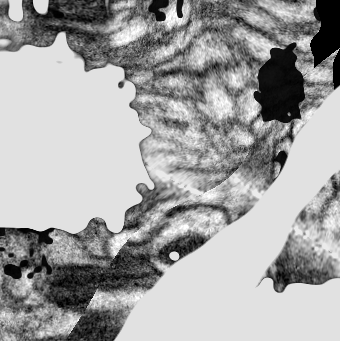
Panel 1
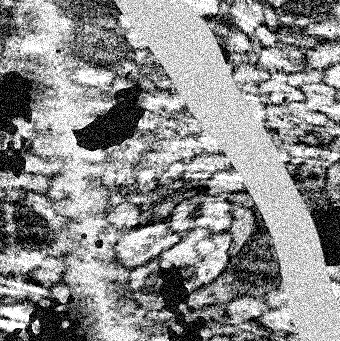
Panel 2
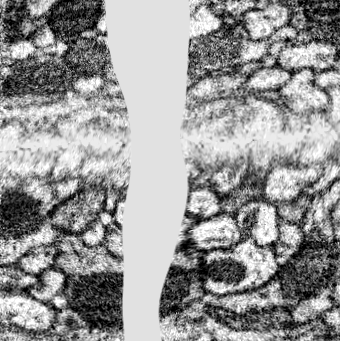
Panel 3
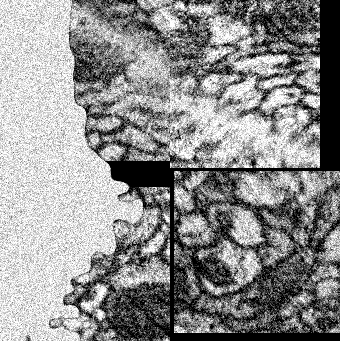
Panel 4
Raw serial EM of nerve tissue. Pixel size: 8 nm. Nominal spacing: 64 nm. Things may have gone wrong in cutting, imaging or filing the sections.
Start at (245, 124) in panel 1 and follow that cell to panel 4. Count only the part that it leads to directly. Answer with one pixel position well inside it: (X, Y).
(277, 97)

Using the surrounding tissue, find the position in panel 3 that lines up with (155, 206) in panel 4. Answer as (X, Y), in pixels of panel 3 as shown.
(99, 197)

